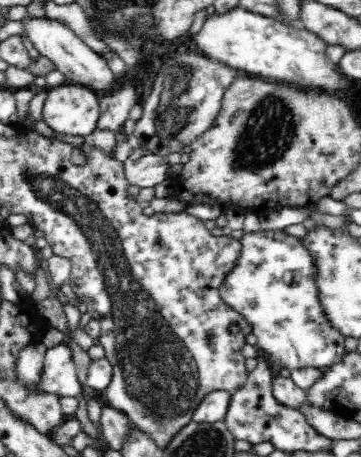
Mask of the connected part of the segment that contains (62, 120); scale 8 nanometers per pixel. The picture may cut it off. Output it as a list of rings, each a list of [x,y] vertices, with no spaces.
[[[74,83],[49,88],[43,120],[54,132],[90,138],[99,117],[99,99],[90,89]]]

